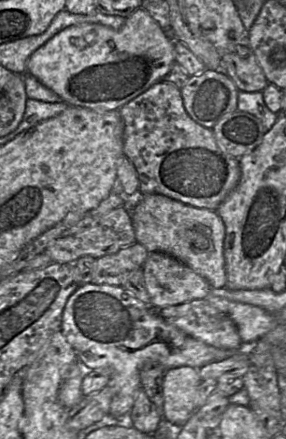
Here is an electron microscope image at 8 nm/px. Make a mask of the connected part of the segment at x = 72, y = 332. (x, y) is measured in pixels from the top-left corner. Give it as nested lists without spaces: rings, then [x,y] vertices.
[[[93,282],[79,286],[69,297],[63,310],[60,331],[85,367],[110,369],[111,380],[108,381],[108,385],[113,388],[113,398],[108,414],[115,418],[130,412],[136,392],[141,389],[140,371],[146,364],[160,365],[165,371],[181,366],[199,369],[207,364],[222,361],[236,352],[241,352],[241,347],[239,350],[219,349],[187,335],[164,321],[157,313],[156,308],[134,298],[121,286],[97,285]]]

